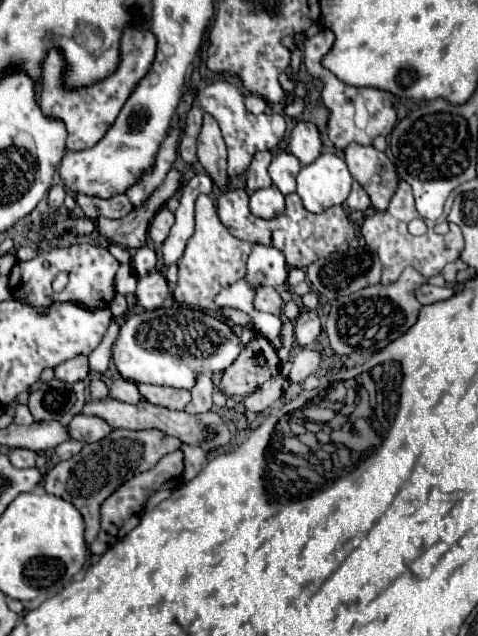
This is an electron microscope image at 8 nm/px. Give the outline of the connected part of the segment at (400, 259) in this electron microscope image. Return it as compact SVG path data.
M398 181L398 189L396 193L392 195L390 199L390 207L384 209L384 211L374 211L372 215L368 215L362 223L362 235L366 239L366 245L374 247L380 255L380 261L382 261L382 285L390 285L398 279L398 275L404 271L404 267L414 267L418 273L422 273L424 277L432 277L432 275L438 275L446 263L450 261L456 261L460 257L460 251L462 251L462 233L458 229L458 225L454 223L448 223L448 233L436 233L434 227L438 223L442 223L446 219L446 215L450 213L450 207L452 207L452 201L454 201L454 195L450 195L446 199L446 205L444 205L444 215L436 221L428 221L428 233L422 235L422 237L414 237L408 233L408 227L406 223L414 217L418 217L418 211L414 207L414 195L412 195L412 189L406 181Z

